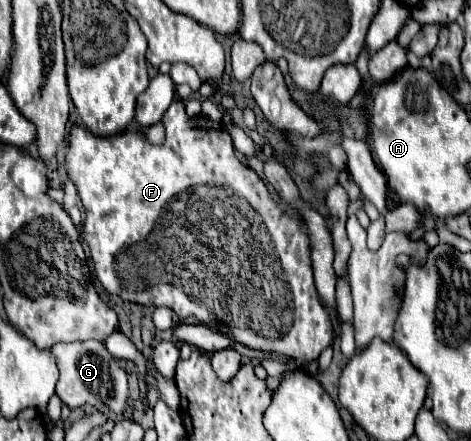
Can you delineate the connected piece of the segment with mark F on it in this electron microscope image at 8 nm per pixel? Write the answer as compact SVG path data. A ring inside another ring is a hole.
M180 99L172 101L161 122L165 128L165 141L158 147L148 143L140 133L122 133L120 139L102 139L102 137L88 133L88 129L84 129L84 125L80 125L80 123L72 125L72 129L70 129L70 143L68 143L68 153L66 153L68 179L76 185L78 195L80 195L84 209L86 209L84 241L90 247L96 275L98 275L102 287L108 293L122 297L124 301L132 301L132 303L140 303L140 305L154 305L154 307L166 305L180 319L192 315L200 323L214 327L218 331L228 329L228 335L236 343L242 343L250 349L286 355L286 357L292 357L294 361L304 363L304 365L318 359L322 349L330 347L330 343L334 339L334 325L332 325L332 319L330 319L328 311L324 309L324 305L320 303L320 297L316 293L314 275L312 275L312 259L310 259L312 245L310 245L306 223L302 219L292 219L290 215L286 215L272 201L262 179L248 165L238 161L238 157L234 155L232 139L224 129L224 123L216 123L202 113L196 117L188 117Z

